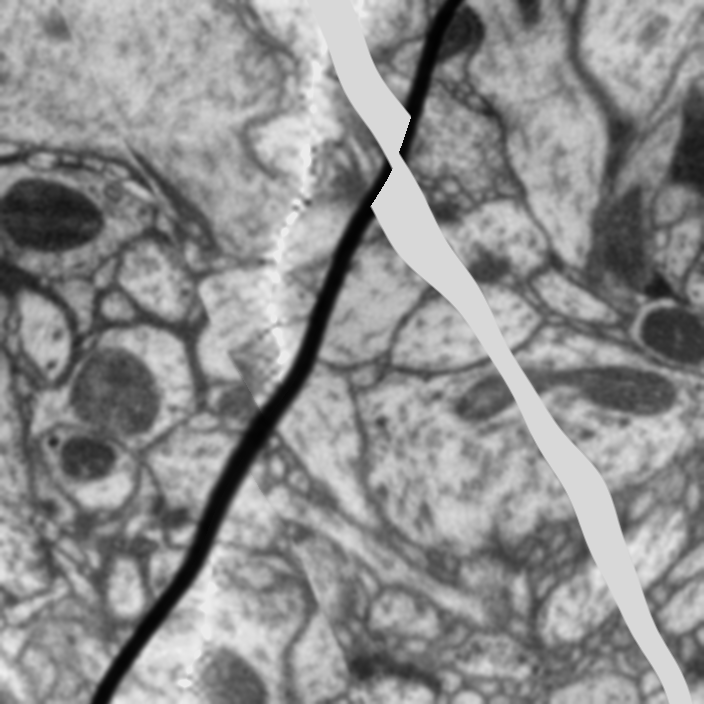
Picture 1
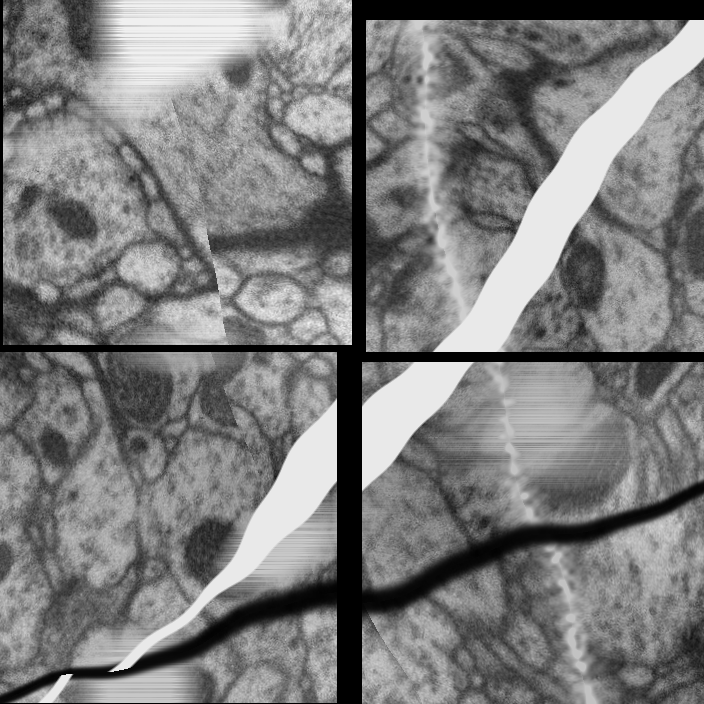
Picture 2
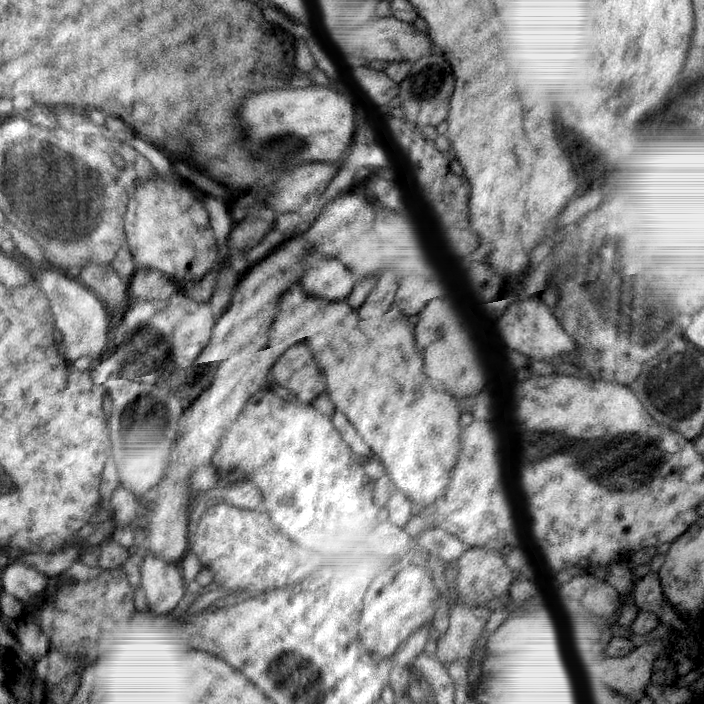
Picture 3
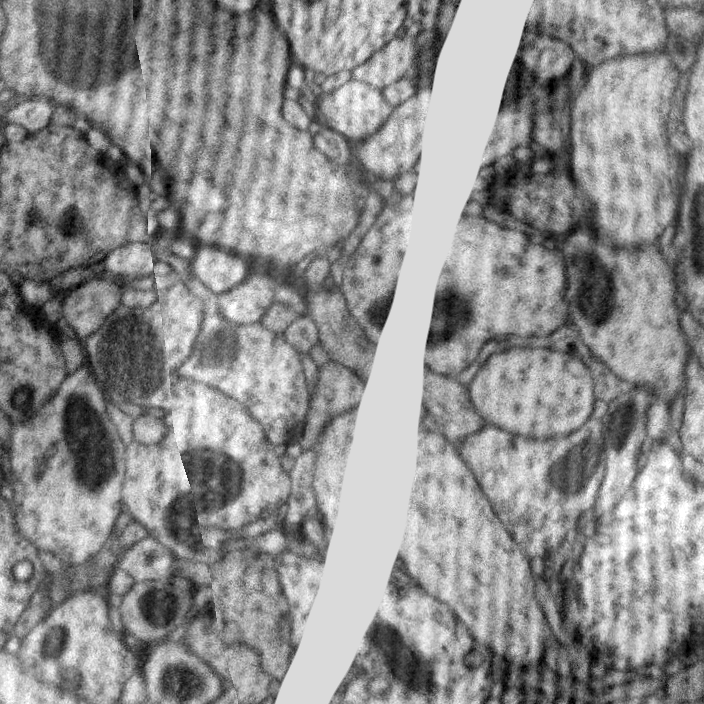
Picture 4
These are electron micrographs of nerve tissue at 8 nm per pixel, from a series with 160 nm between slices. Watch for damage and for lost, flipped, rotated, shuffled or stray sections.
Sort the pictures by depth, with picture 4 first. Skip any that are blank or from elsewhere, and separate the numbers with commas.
4, 2, 1, 3

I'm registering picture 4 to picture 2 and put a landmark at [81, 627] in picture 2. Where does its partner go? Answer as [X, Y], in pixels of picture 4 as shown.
[71, 579]

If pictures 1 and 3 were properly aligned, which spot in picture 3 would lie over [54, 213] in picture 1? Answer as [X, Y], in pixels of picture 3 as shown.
[61, 189]

